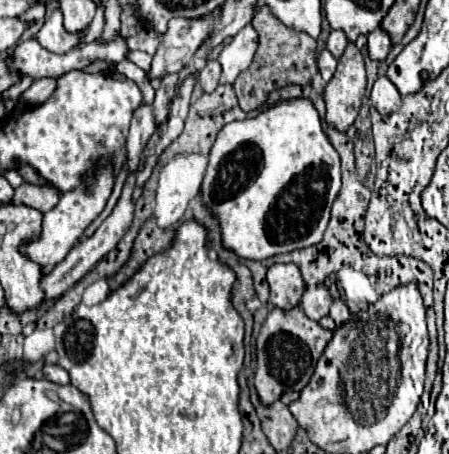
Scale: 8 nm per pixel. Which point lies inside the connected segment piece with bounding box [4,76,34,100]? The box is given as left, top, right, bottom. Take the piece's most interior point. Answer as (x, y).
(15, 92)

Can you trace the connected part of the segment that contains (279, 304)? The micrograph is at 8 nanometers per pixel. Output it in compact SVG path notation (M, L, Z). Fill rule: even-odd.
M272 264L266 280L270 284L270 302L276 308L294 308L304 292L304 280L296 264Z

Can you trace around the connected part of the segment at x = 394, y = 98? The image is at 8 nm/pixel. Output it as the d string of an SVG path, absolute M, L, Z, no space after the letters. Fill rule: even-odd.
M380 76L372 86L370 102L380 114L392 114L400 106L400 92L386 76Z

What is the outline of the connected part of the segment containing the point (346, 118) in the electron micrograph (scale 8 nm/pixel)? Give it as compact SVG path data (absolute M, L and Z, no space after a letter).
M350 42L338 60L332 80L326 84L326 122L338 130L346 130L358 116L366 94L366 70L360 50Z

